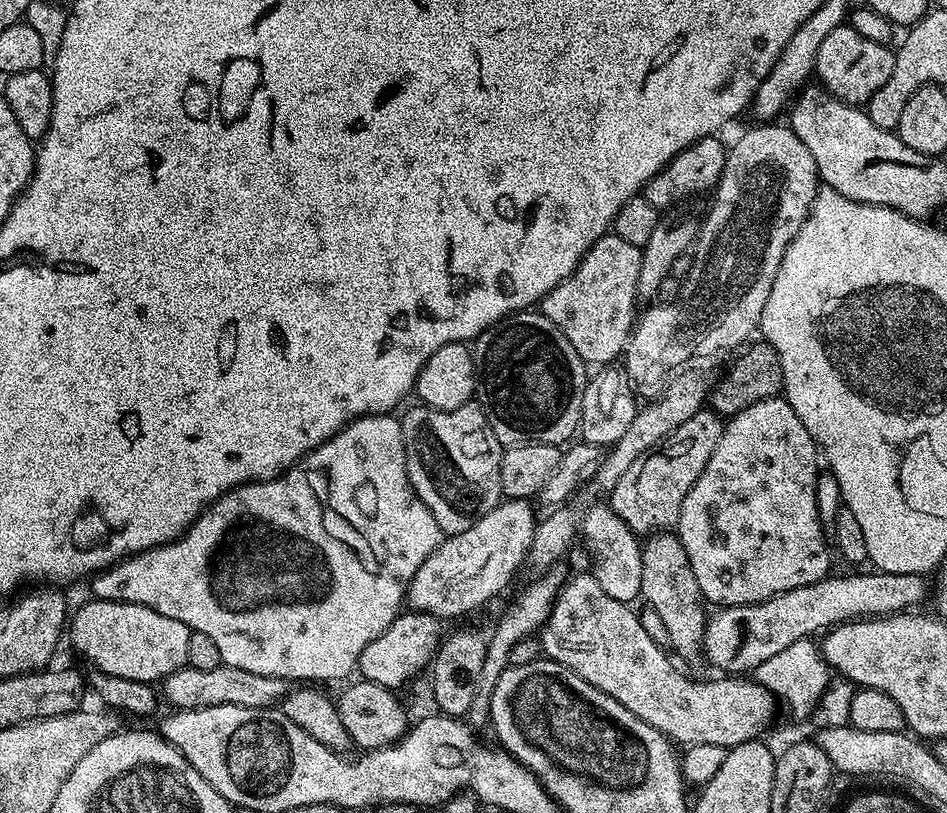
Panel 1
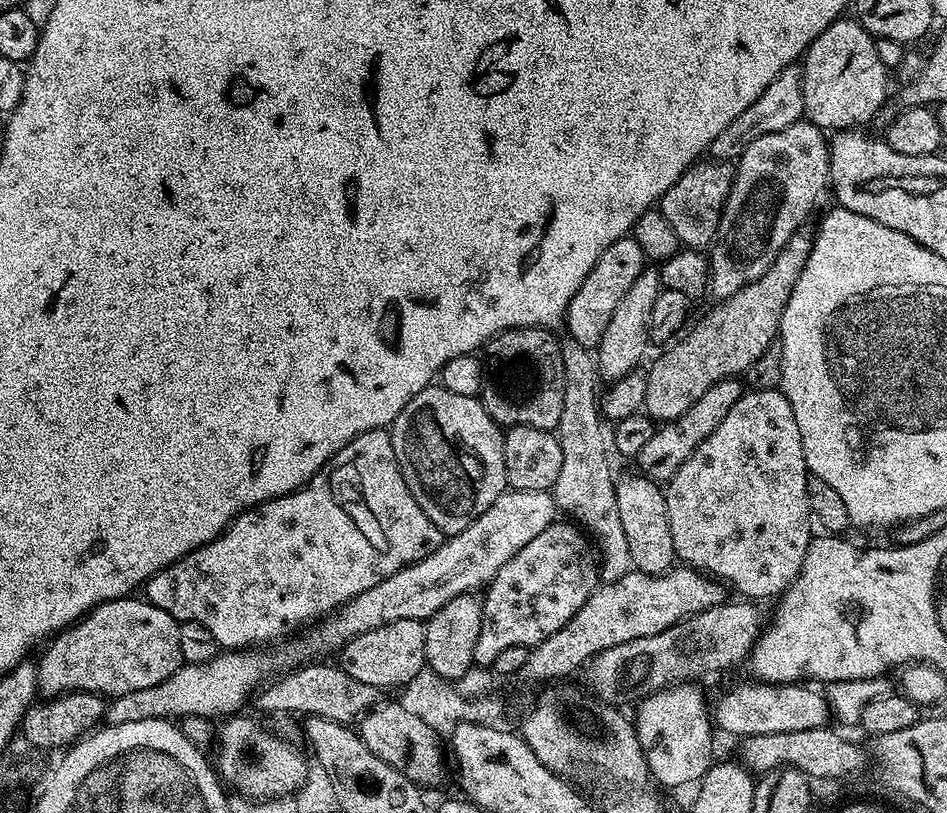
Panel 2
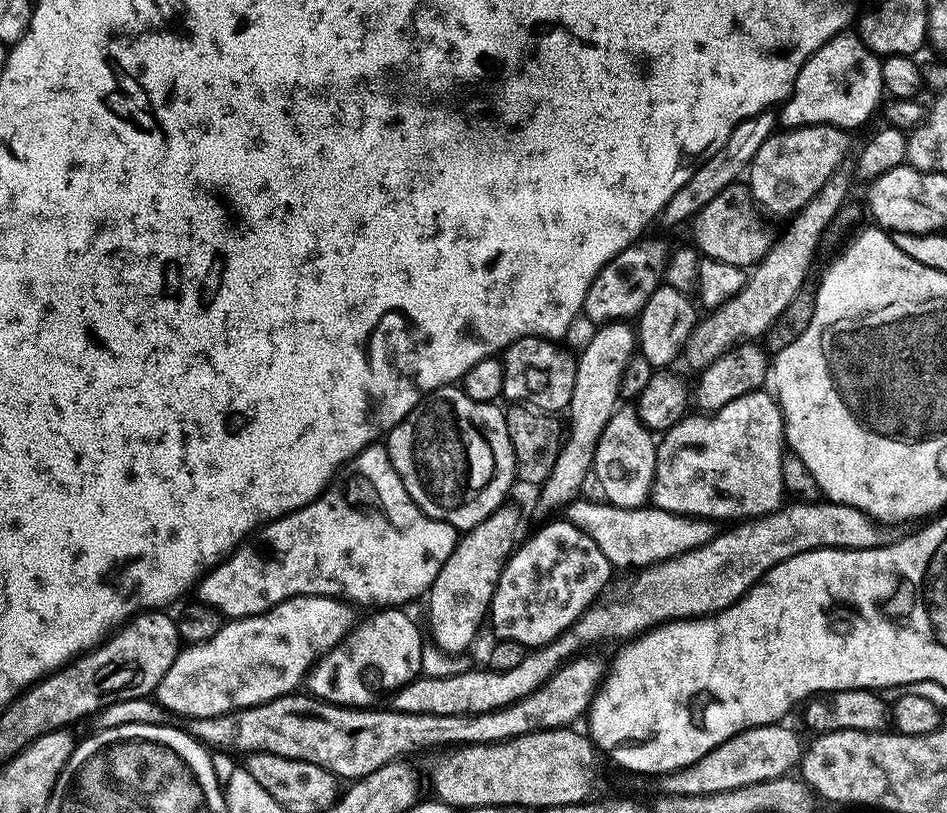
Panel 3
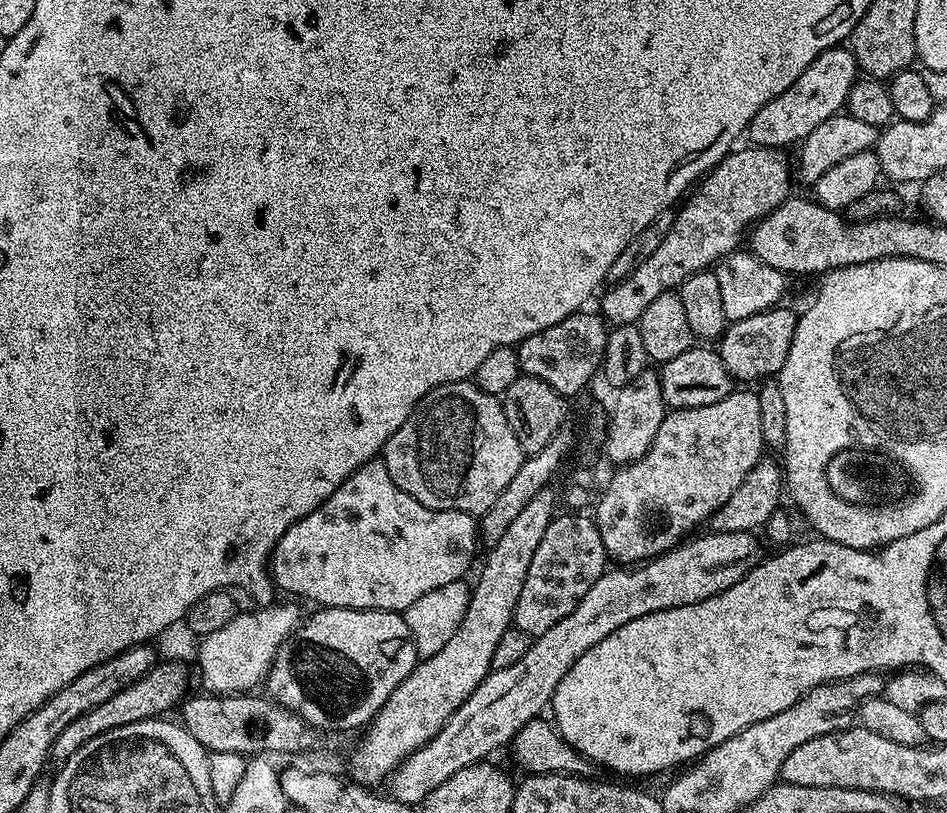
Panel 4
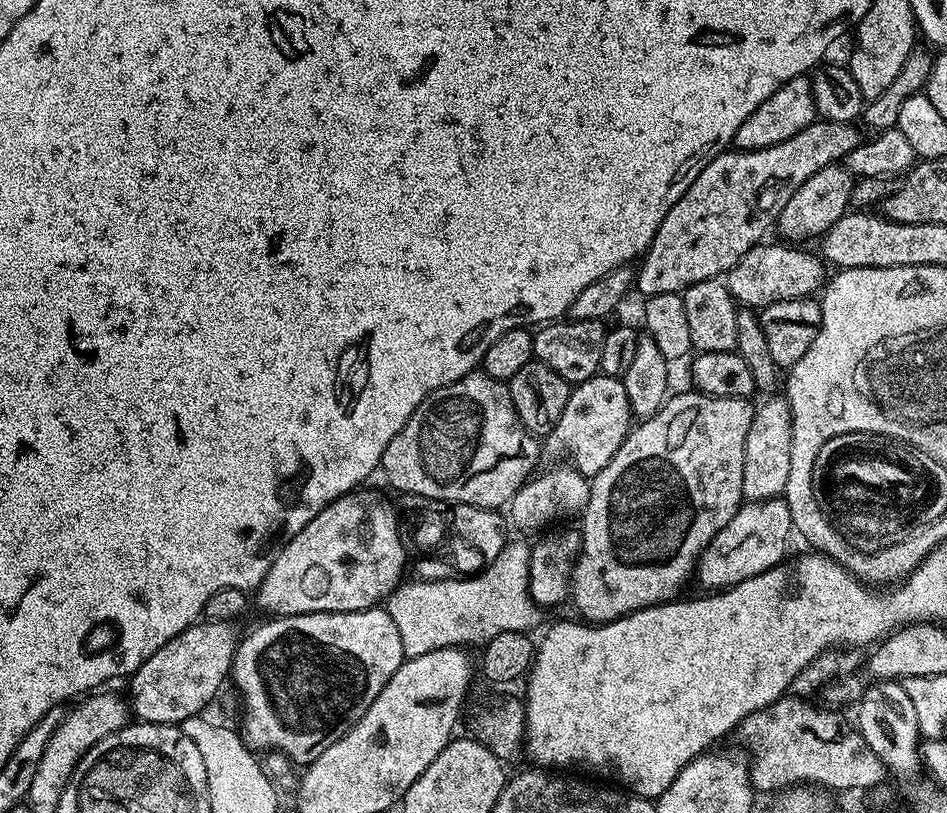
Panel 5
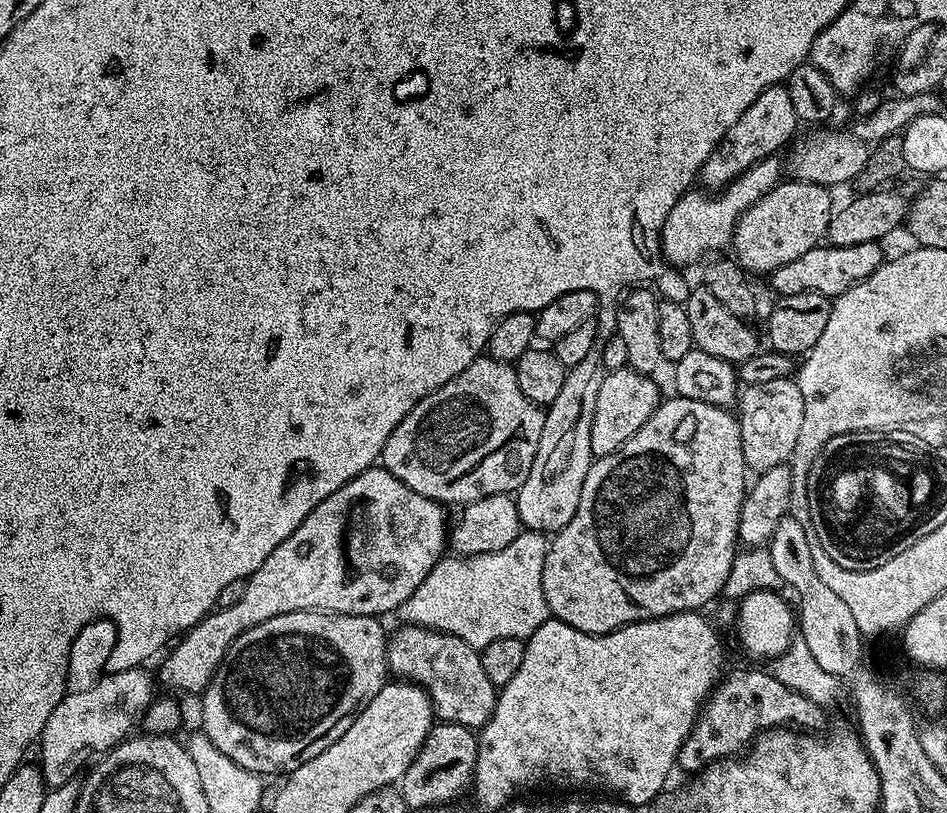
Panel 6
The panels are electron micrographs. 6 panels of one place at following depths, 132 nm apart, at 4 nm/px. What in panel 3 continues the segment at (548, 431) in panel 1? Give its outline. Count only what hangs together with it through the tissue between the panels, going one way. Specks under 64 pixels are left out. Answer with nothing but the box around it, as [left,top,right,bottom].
[502,336,576,414]

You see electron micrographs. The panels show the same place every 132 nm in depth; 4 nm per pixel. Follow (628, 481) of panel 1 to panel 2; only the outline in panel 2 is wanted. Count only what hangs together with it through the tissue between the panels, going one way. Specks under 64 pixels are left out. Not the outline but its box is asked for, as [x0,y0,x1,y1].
[634,378,742,482]

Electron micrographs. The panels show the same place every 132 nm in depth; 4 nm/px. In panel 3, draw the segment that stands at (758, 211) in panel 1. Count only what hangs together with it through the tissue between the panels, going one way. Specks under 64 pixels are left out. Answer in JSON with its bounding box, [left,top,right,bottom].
[746,124,849,218]

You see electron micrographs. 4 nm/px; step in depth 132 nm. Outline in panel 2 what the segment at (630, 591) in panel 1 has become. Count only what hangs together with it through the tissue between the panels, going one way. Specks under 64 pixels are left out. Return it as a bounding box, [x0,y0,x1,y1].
[550,338,632,584]

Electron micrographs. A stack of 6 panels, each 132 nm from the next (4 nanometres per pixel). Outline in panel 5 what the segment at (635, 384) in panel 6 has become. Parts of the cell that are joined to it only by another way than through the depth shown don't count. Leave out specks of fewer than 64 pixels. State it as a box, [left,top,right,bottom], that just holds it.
[542,374,634,478]

